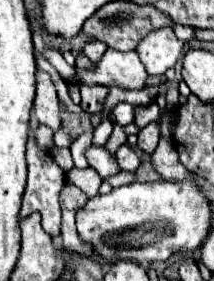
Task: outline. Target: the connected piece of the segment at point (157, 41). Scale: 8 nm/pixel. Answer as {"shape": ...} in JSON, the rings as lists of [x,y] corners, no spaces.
{"shape":[[[163,27],[145,35],[135,51],[139,53],[139,59],[149,75],[163,75],[181,57],[183,43],[175,37],[171,27]]]}

